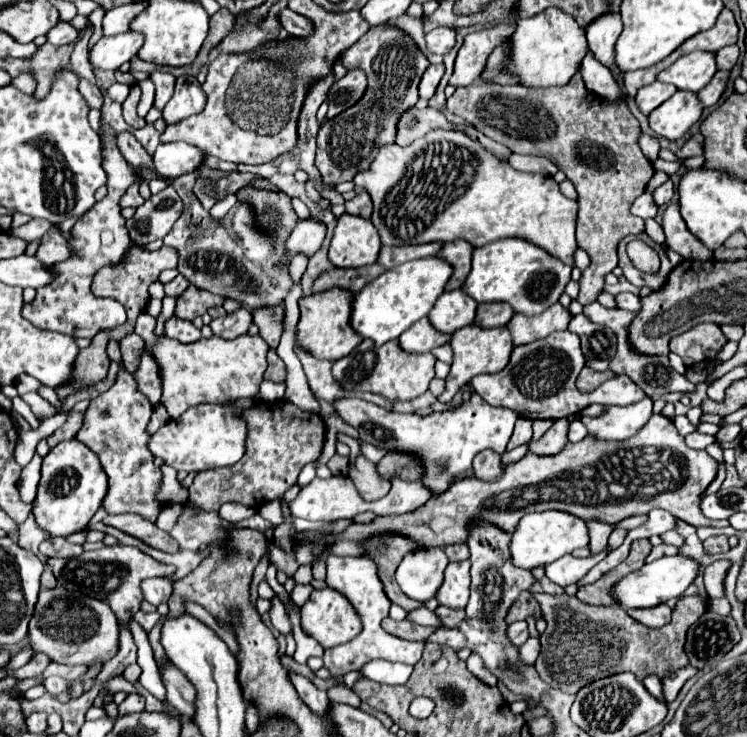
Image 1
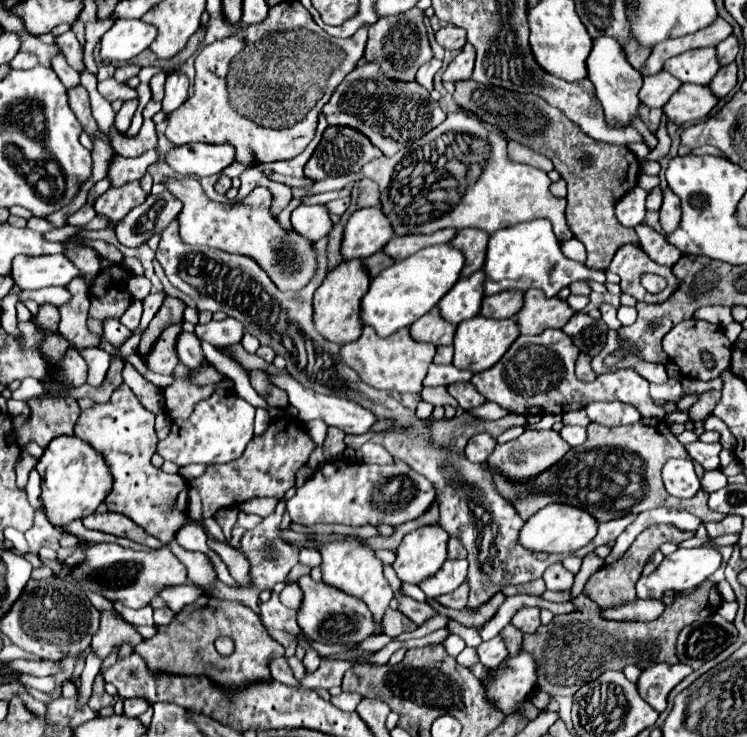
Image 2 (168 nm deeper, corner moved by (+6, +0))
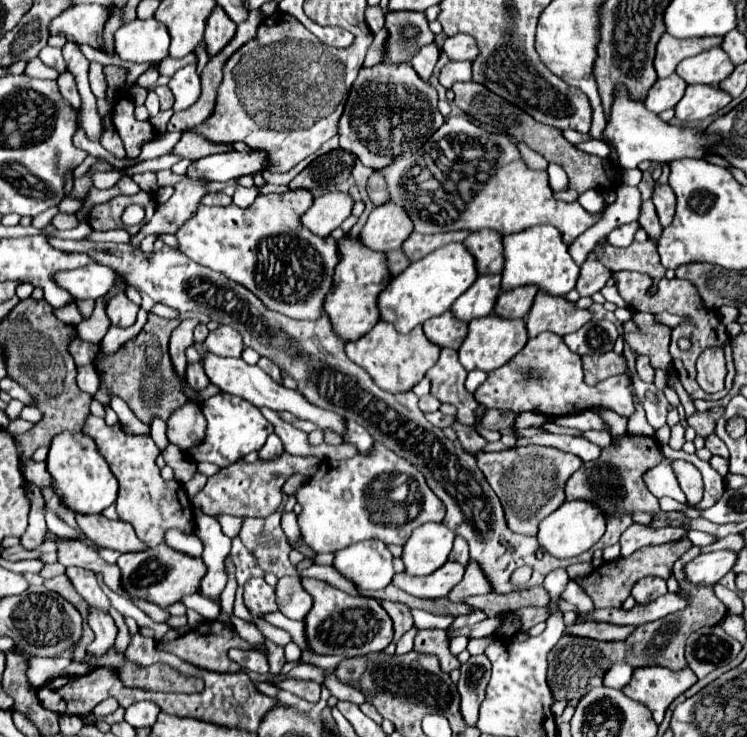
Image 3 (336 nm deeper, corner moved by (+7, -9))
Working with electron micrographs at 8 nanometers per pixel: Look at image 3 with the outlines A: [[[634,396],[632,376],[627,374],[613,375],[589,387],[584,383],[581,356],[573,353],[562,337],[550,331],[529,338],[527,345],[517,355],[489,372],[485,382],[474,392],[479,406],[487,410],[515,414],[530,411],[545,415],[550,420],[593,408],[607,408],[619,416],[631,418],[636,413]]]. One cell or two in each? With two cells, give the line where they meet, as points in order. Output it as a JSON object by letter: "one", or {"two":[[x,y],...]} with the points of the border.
{"A":"one"}

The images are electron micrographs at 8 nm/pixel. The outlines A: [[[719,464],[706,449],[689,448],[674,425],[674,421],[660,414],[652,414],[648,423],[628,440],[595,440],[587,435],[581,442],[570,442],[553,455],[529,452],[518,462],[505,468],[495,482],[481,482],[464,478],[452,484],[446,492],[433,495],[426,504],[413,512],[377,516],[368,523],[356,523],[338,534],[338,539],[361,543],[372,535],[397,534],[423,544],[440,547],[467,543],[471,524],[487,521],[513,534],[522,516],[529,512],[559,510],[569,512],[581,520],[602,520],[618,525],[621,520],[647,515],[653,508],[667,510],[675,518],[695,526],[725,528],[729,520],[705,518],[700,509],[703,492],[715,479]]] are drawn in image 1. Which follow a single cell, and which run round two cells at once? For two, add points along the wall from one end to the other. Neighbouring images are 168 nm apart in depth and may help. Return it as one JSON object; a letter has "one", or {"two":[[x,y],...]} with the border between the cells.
{"A":"one"}

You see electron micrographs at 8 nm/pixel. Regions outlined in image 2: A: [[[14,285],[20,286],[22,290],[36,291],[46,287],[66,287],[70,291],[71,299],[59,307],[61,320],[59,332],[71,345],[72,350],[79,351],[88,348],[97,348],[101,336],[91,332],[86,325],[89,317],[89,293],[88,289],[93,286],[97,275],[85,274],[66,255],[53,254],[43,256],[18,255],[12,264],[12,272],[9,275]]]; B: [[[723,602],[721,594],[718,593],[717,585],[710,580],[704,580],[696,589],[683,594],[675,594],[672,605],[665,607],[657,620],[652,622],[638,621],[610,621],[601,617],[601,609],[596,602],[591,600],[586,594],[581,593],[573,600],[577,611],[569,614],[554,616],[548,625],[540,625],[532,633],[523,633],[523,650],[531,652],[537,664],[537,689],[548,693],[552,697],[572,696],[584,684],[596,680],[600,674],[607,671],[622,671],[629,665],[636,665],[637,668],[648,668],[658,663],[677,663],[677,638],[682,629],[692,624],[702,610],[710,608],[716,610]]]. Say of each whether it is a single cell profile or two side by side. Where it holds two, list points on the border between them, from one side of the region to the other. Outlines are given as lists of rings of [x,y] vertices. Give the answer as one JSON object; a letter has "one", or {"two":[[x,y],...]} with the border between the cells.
{"A":{"two":[[64,286],[72,279],[80,277],[86,284],[87,289]]},"B":"one"}

